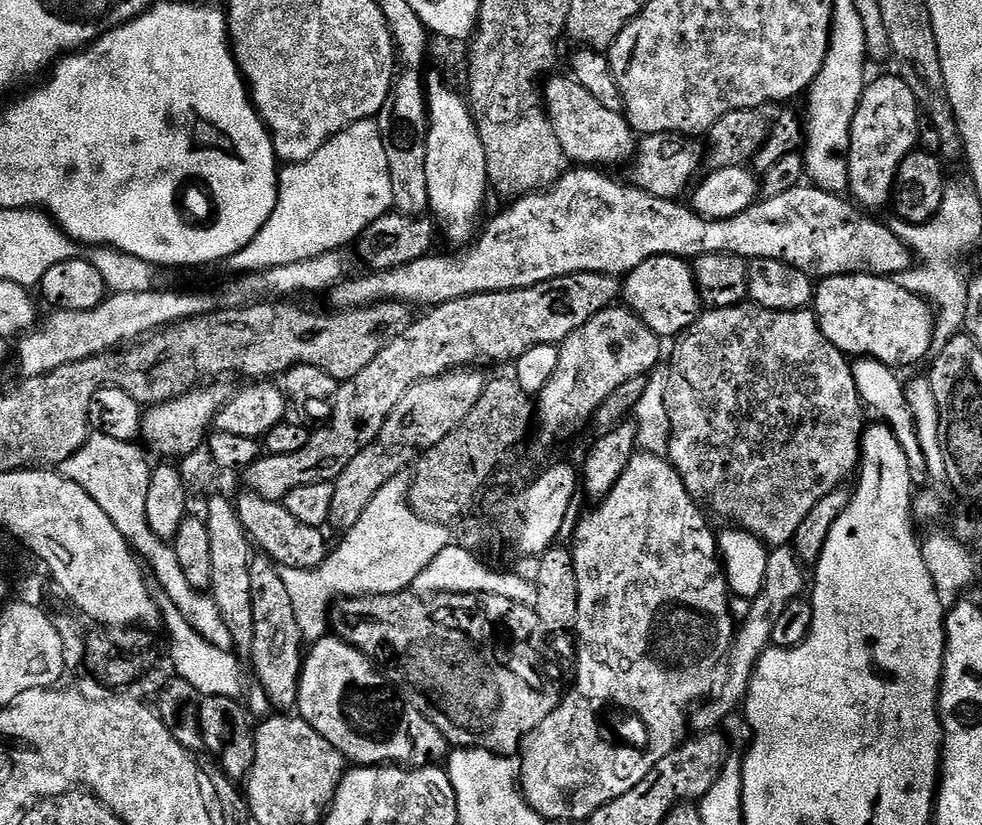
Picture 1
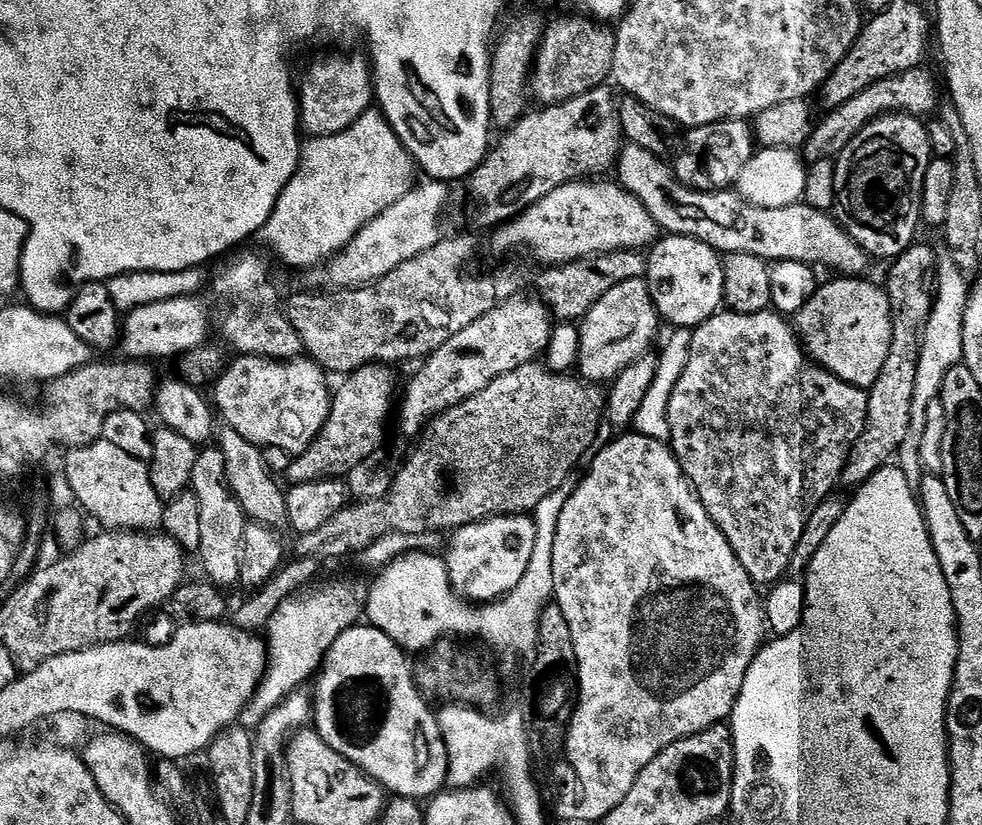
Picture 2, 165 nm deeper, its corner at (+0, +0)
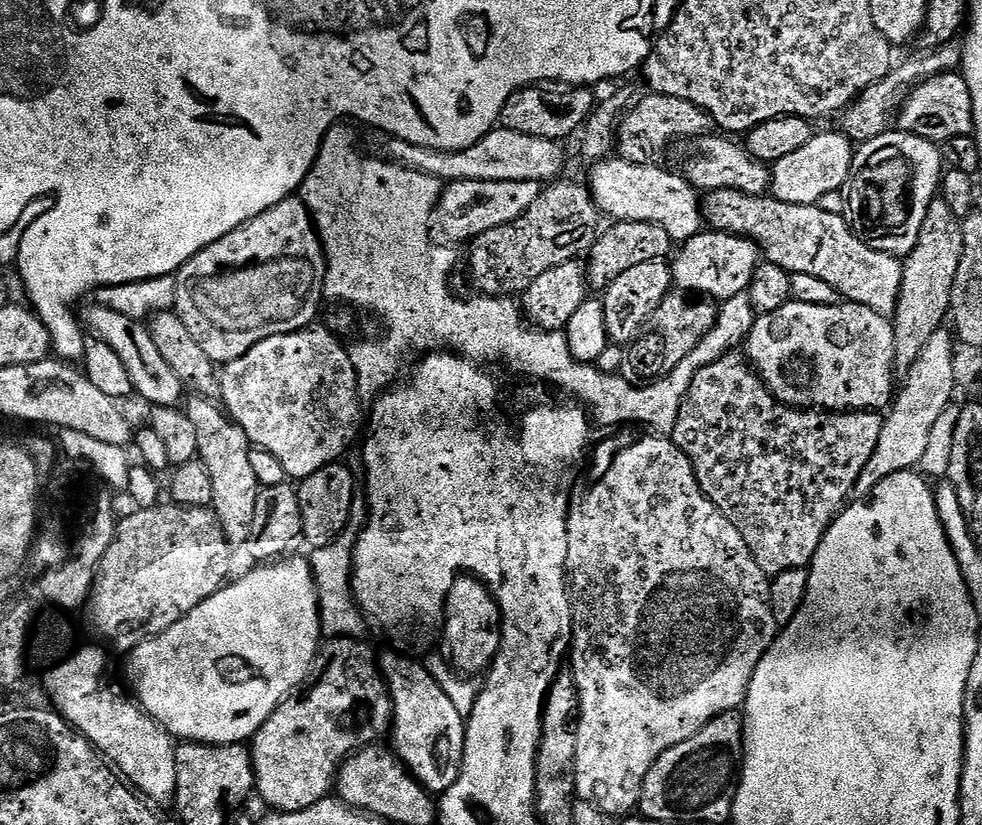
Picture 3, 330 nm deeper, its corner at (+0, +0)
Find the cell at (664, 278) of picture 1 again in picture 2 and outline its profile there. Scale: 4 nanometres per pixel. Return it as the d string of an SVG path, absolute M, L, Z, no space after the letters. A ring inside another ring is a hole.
M668 234L651 245L647 257L646 279L650 298L665 325L691 330L721 311L724 304L724 262L715 248L698 238Z

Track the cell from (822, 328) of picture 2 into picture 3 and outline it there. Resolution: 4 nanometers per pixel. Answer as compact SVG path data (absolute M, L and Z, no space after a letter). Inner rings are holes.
M790 302L773 312L765 312L757 315L754 326L746 338L747 359L761 380L768 386L769 392L785 406L795 406L801 410L823 410L826 412L866 412L869 410L884 410L891 405L894 399L894 384L892 388L892 376L896 367L896 351L894 350L894 330L892 320L889 317L878 314L861 304L841 302L834 306L806 306Z

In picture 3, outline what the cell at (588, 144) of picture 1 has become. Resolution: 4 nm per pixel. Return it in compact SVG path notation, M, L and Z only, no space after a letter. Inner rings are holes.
M726 188L703 197L702 216L709 229L753 240L767 263L782 266L790 273L814 274L814 278L830 282L845 301L895 317L903 263L888 252L871 248L848 227L843 215L827 213L815 204L791 205L768 194L751 196Z

